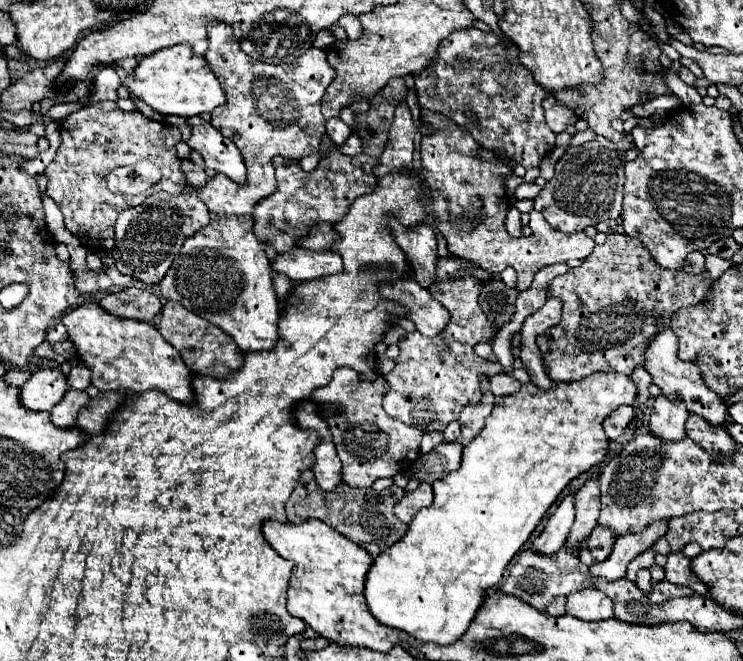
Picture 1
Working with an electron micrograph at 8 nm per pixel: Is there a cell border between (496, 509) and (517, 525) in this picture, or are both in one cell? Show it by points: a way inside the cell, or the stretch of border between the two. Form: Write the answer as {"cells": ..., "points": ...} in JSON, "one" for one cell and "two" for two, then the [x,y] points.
{"cells":"one","points":[[507,518]]}

